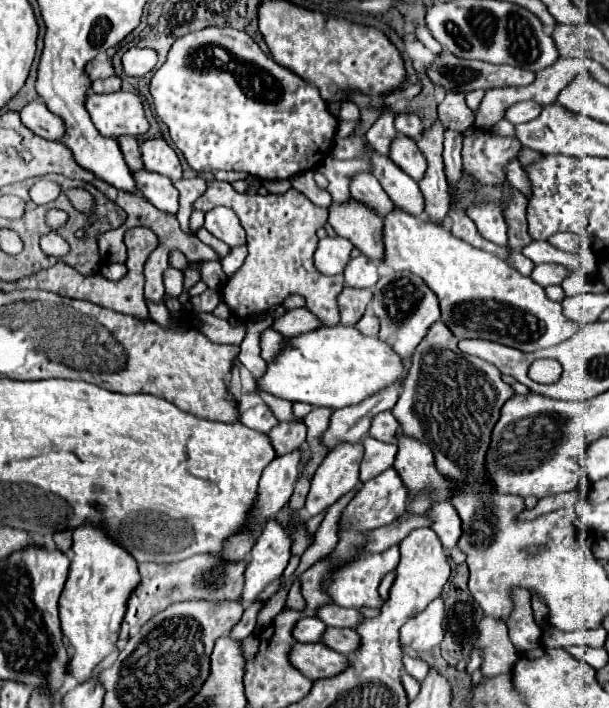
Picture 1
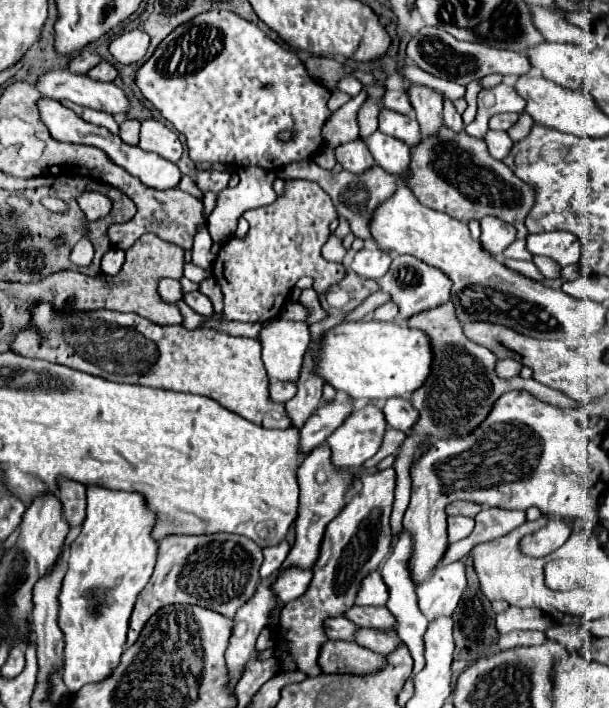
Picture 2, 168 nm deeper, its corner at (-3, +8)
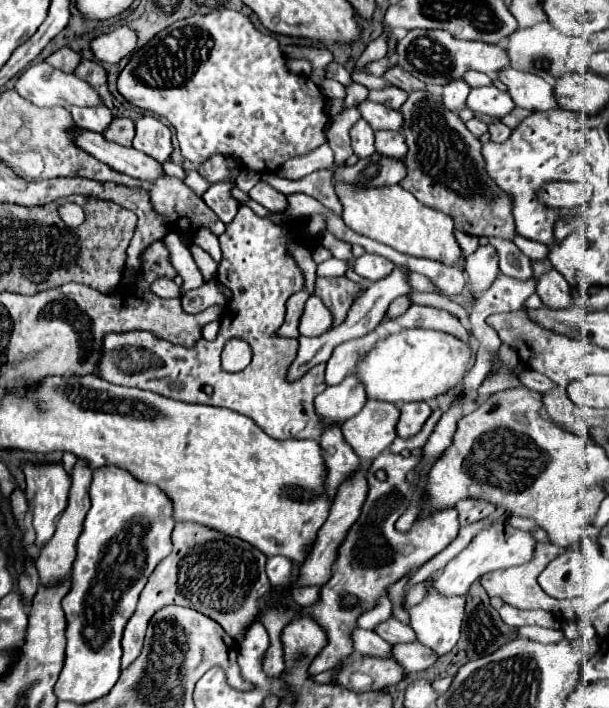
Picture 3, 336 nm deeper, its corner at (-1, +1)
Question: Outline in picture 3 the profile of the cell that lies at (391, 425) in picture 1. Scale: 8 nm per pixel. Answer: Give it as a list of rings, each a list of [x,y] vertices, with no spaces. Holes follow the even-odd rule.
[[[403,403],[399,411],[401,411],[401,417],[397,423],[397,435],[403,439],[417,435],[423,423],[427,421],[427,417],[431,415],[431,407],[427,403]]]

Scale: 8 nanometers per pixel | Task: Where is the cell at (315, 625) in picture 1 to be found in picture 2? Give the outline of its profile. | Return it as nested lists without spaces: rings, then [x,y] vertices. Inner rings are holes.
[[[343,616],[327,618],[323,622],[323,626],[325,626],[327,638],[331,638],[331,640],[353,640],[353,632],[357,630],[357,626]]]

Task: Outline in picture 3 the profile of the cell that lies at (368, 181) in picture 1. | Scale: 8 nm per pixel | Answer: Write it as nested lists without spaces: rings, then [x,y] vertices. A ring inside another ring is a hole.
[[[359,119],[351,127],[351,147],[353,147],[353,151],[359,157],[375,153],[375,147],[373,147],[373,129],[369,127],[369,123],[365,119]]]

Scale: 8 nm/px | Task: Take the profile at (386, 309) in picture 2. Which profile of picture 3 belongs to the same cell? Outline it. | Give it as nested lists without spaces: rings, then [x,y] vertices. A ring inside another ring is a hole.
[[[401,295],[401,297],[397,297],[391,305],[389,305],[389,309],[387,309],[387,313],[395,319],[395,317],[399,317],[403,311],[407,311],[409,309],[409,305],[411,305],[411,299],[409,299],[409,295]]]

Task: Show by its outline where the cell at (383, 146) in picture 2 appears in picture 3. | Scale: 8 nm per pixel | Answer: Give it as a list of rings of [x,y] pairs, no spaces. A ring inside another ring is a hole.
[[[375,131],[375,149],[381,155],[387,157],[395,157],[395,159],[403,159],[407,153],[407,145],[405,139],[399,131]]]

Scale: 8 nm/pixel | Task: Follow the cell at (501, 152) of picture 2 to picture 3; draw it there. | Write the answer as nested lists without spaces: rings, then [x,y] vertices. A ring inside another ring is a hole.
[[[501,121],[497,123],[489,123],[489,135],[495,143],[503,143],[509,135],[511,135],[511,129],[507,125],[503,125]]]

